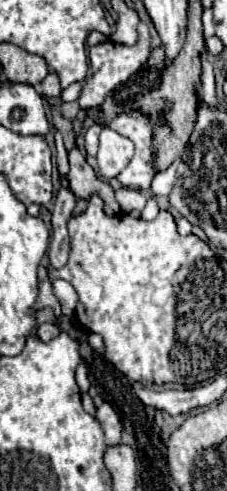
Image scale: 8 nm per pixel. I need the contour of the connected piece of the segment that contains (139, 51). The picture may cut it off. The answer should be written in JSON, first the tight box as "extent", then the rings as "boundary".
{"extent":[78,24,150,110],"boundary":[[[140,24],[138,44],[134,44],[134,46],[124,46],[124,44],[114,44],[114,42],[104,42],[104,44],[92,46],[90,48],[92,76],[82,86],[82,94],[78,98],[80,108],[88,110],[88,108],[94,108],[94,106],[100,106],[104,102],[104,98],[112,93],[114,86],[126,82],[134,72],[138,72],[146,64],[148,56],[150,56],[150,34],[148,34],[146,24]]]}

